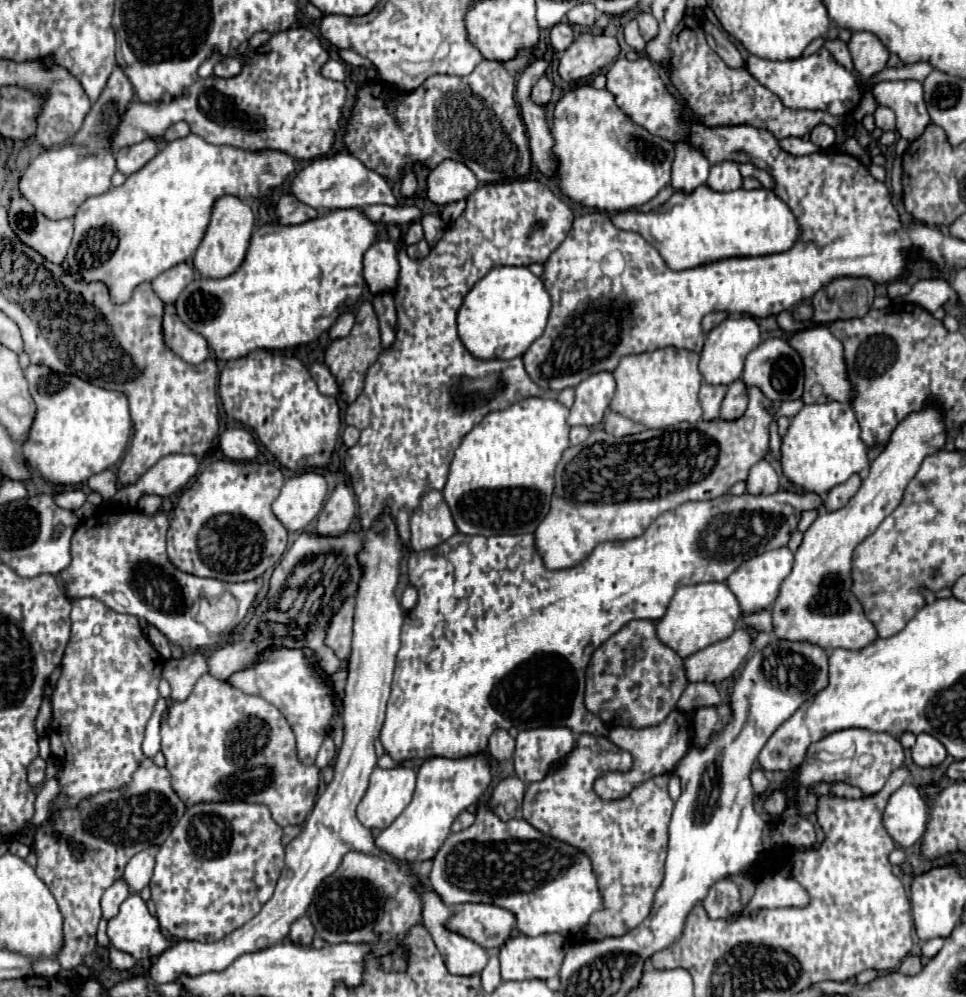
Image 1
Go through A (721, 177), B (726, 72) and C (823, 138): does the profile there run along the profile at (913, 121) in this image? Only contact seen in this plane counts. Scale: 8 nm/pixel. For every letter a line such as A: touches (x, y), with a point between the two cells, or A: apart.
A: apart
B: touches (874, 97)
C: apart

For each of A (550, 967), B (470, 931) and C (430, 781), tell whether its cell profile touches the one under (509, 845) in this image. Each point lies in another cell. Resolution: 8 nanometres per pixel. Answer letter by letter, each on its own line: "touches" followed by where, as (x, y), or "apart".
A: touches (546, 933)
B: touches (497, 906)
C: touches (440, 846)

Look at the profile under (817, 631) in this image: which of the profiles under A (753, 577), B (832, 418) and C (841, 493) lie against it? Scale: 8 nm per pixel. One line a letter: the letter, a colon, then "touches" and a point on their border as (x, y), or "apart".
A: touches (783, 581)
B: touches (867, 467)
C: touches (848, 500)

